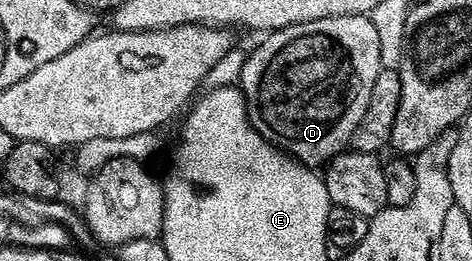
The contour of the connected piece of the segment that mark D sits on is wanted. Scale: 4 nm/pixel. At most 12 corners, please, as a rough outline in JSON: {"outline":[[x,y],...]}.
{"outline":[[367,16],[265,35],[248,117],[305,166],[349,147],[380,69]]}

